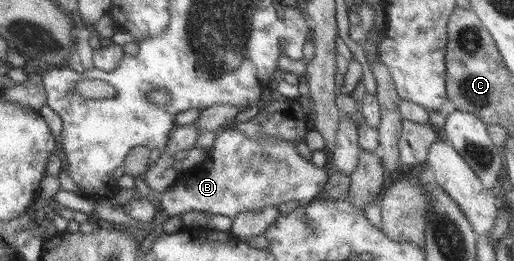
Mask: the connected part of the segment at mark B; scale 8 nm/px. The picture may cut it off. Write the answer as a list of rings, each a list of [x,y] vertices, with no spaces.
[[[232,126],[223,129],[201,165],[180,175],[173,187],[160,194],[161,208],[168,217],[200,211],[226,216],[234,221],[246,211],[277,207],[289,201],[312,202],[328,184],[327,169],[314,165],[292,143],[279,139],[282,138],[257,143]]]

